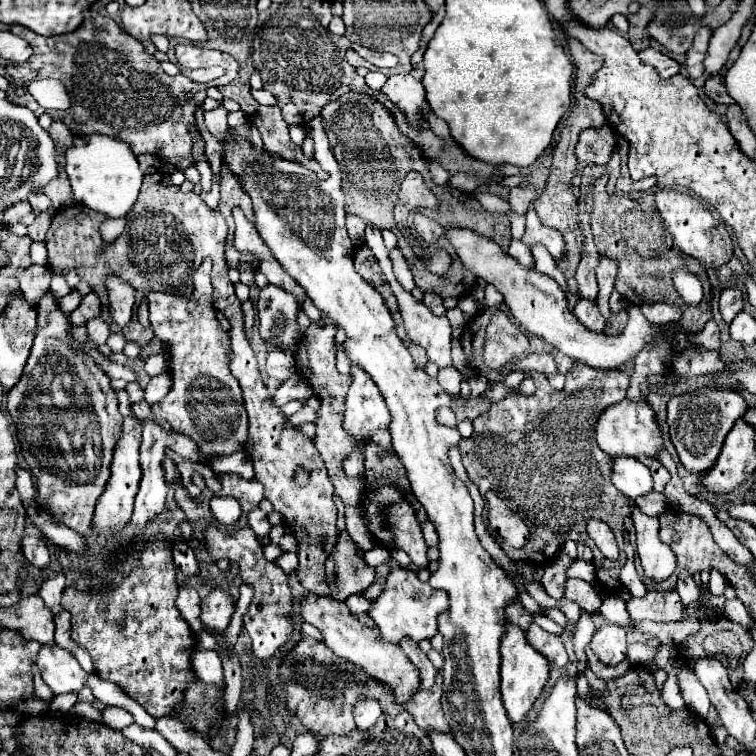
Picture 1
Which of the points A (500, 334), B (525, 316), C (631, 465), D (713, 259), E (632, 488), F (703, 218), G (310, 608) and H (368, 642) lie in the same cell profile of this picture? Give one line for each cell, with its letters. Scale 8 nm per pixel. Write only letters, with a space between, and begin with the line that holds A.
A
B
C E
D F
G H

